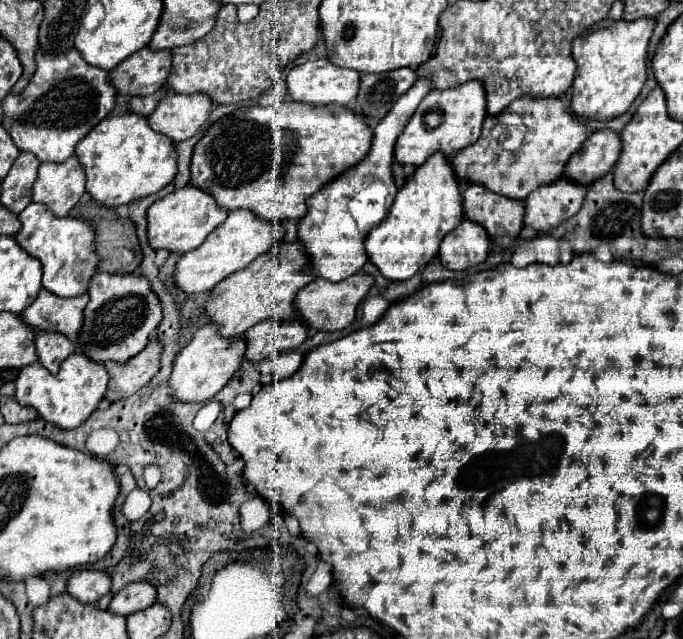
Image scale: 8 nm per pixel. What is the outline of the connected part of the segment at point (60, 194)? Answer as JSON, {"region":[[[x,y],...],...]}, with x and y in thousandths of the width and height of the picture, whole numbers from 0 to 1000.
{"region":[[[111,241],[88,257],[59,257],[47,297],[47,316],[67,319],[82,338],[97,338],[126,300],[126,269]]]}

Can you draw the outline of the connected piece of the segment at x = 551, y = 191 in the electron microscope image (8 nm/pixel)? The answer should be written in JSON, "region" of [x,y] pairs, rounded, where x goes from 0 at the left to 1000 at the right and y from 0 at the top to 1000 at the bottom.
{"region":[[[832,279],[785,294],[770,313],[767,351],[788,363],[802,363],[843,335],[858,310],[861,291]]]}

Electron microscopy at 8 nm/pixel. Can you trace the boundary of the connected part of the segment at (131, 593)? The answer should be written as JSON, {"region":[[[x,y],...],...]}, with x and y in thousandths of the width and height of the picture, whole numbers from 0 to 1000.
{"region":[[[193,911],[167,930],[158,955],[167,961],[187,964],[193,958],[211,955],[228,942],[228,920],[220,911]]]}

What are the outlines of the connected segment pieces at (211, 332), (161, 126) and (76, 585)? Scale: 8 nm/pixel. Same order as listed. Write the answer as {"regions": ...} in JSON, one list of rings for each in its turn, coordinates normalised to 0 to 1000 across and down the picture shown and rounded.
{"regions":[[[[313,507],[296,510],[284,523],[278,538],[258,557],[255,579],[249,588],[249,610],[255,623],[264,623],[266,629],[299,629],[302,623],[319,617],[348,579],[360,554],[360,535],[357,529],[328,529],[319,516],[322,510]]],[[[249,144],[234,156],[228,172],[217,182],[223,203],[243,210],[255,222],[275,219],[290,210],[296,194],[307,185],[313,160],[305,147],[258,147]]],[[[117,892],[108,895],[100,908],[100,930],[117,942],[143,942],[146,933],[158,930],[164,905],[149,892]]]]}

